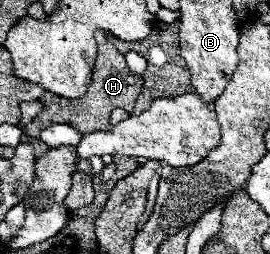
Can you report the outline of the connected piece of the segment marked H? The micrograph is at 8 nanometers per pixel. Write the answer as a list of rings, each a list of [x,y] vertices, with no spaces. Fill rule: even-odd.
[[[96,31],[94,37],[98,43],[98,57],[96,57],[96,65],[92,71],[92,83],[90,83],[86,95],[80,99],[64,99],[60,95],[44,93],[40,97],[40,101],[44,103],[44,111],[40,115],[36,115],[36,119],[28,127],[24,127],[24,131],[30,137],[38,139],[42,129],[48,125],[54,125],[54,123],[68,123],[68,125],[76,127],[82,135],[90,133],[90,131],[108,131],[110,129],[108,119],[110,119],[112,109],[122,107],[126,113],[132,113],[136,99],[138,99],[138,93],[142,89],[142,77],[128,71],[124,55],[120,55],[116,51],[116,47],[110,43],[110,39],[106,37],[104,31]]]

